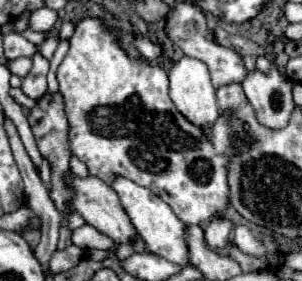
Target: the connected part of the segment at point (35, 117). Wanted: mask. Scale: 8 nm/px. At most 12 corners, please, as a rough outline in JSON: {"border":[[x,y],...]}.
{"border":[[43,94],[29,114],[51,162],[51,200],[69,210],[69,122],[63,96]]}

